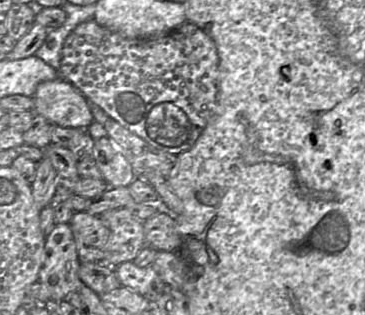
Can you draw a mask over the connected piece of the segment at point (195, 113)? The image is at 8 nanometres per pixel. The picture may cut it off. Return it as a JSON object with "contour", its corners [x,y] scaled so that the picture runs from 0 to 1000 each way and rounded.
{"contour":[[[258,60],[219,73],[181,121],[162,241],[200,267],[299,371],[405,457],[490,489],[515,479],[567,397],[600,292],[600,178],[584,124],[523,70],[507,70],[449,114],[348,121],[271,79]]]}

